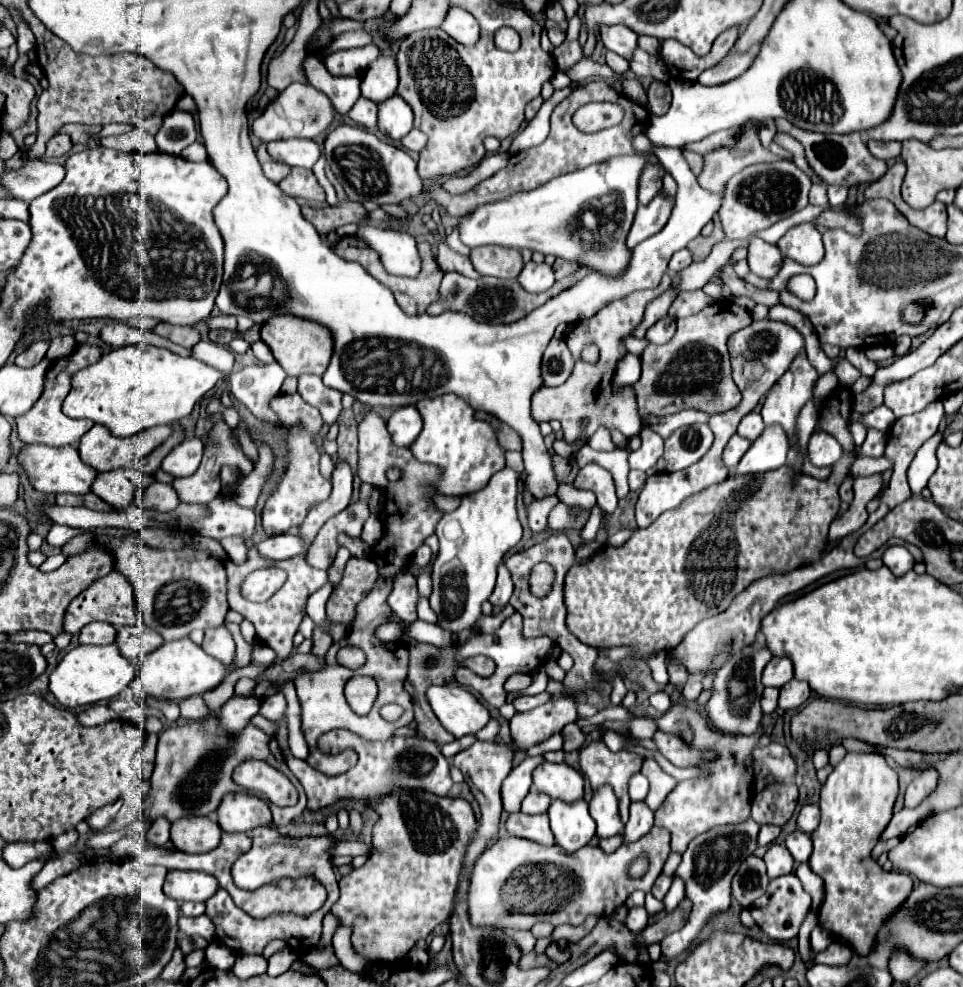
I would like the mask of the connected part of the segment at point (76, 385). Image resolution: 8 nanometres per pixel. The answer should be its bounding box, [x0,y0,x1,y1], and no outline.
[62,343,222,437]

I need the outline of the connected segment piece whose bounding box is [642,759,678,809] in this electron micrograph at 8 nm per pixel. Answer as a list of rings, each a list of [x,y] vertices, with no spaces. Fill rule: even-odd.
[[[644,759],[642,773],[650,781],[650,793],[646,797],[646,803],[650,809],[654,809],[654,807],[658,807],[658,803],[662,803],[666,799],[666,795],[676,787],[678,781],[674,777],[670,777],[668,773],[664,773],[662,767],[654,759]]]

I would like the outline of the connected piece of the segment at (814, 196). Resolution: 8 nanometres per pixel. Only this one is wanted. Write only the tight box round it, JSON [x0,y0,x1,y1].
[810,183,828,205]

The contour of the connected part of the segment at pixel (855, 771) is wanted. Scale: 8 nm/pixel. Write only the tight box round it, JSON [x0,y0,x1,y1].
[808,753,914,957]

